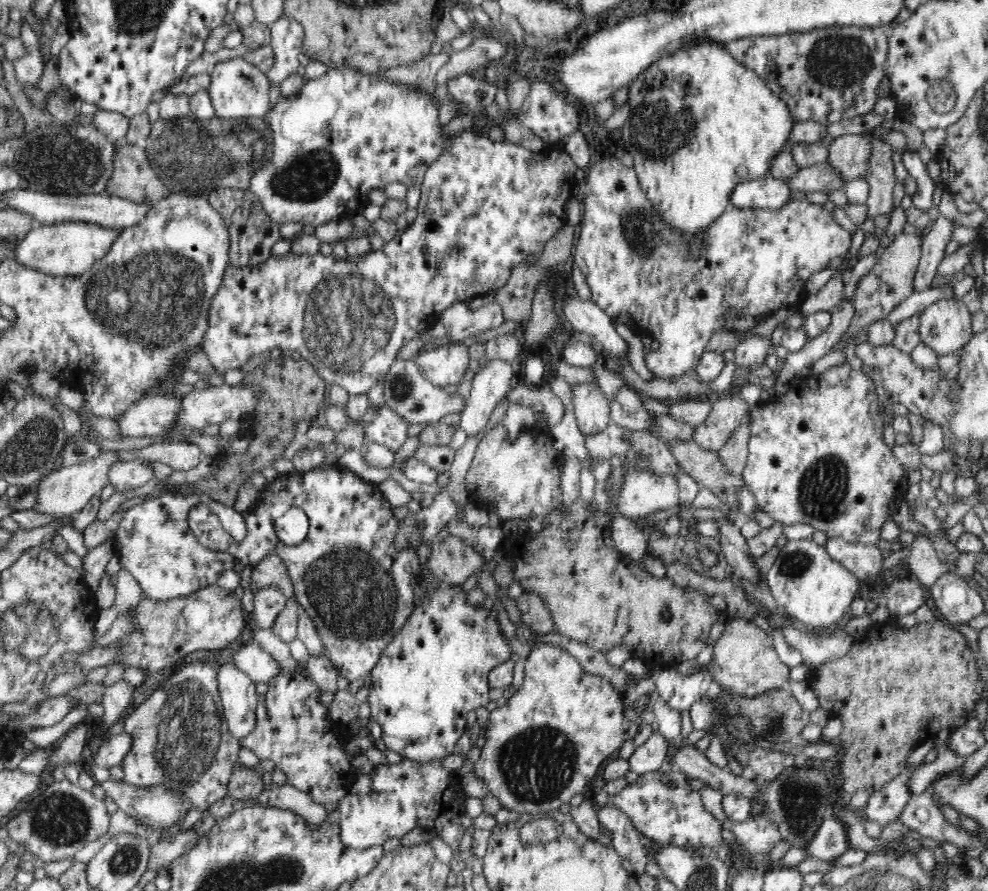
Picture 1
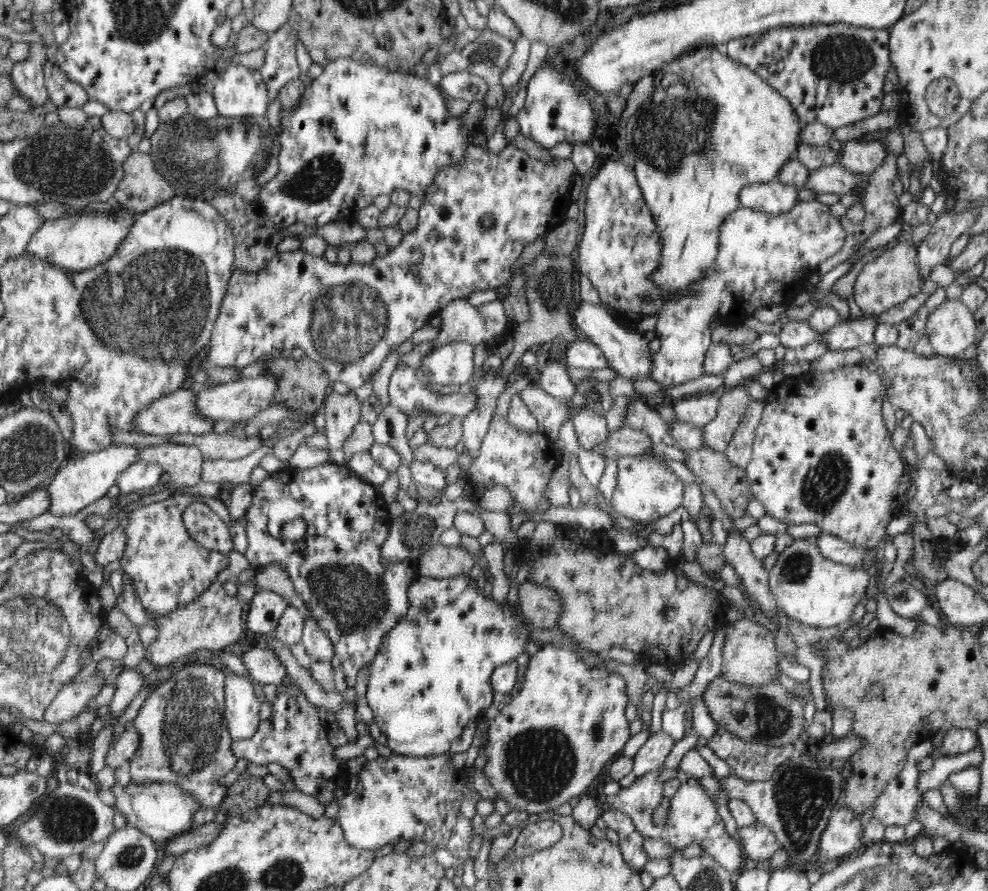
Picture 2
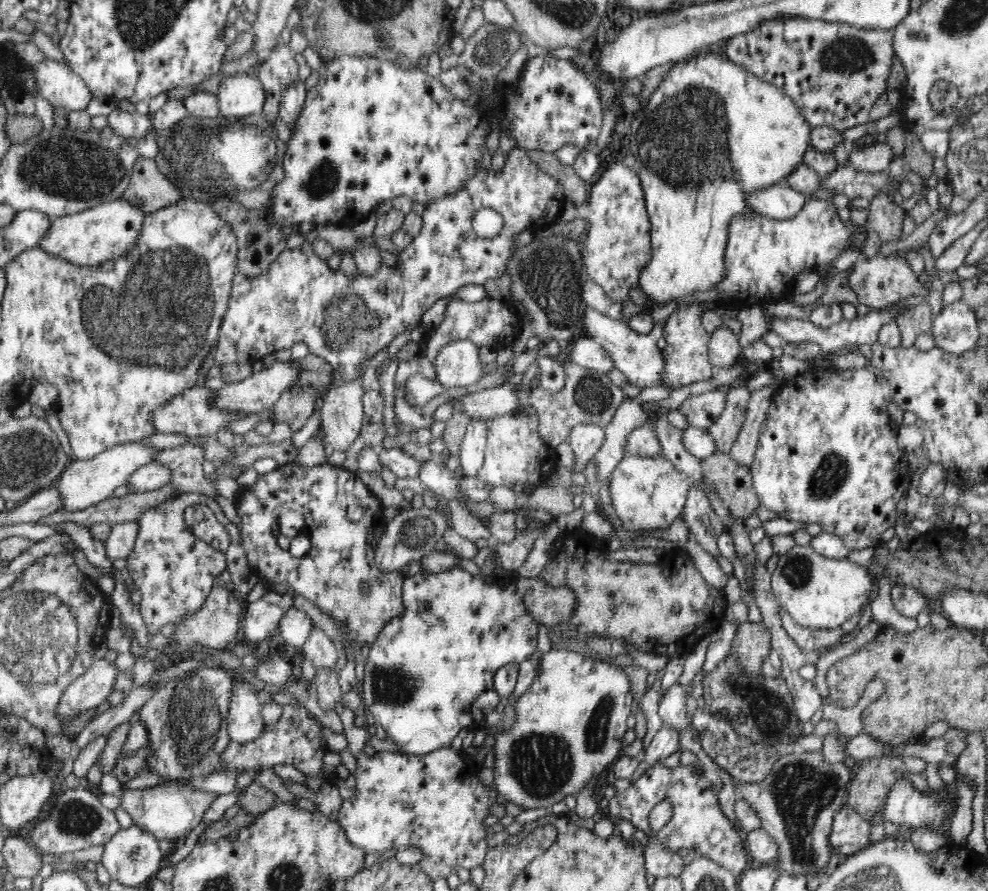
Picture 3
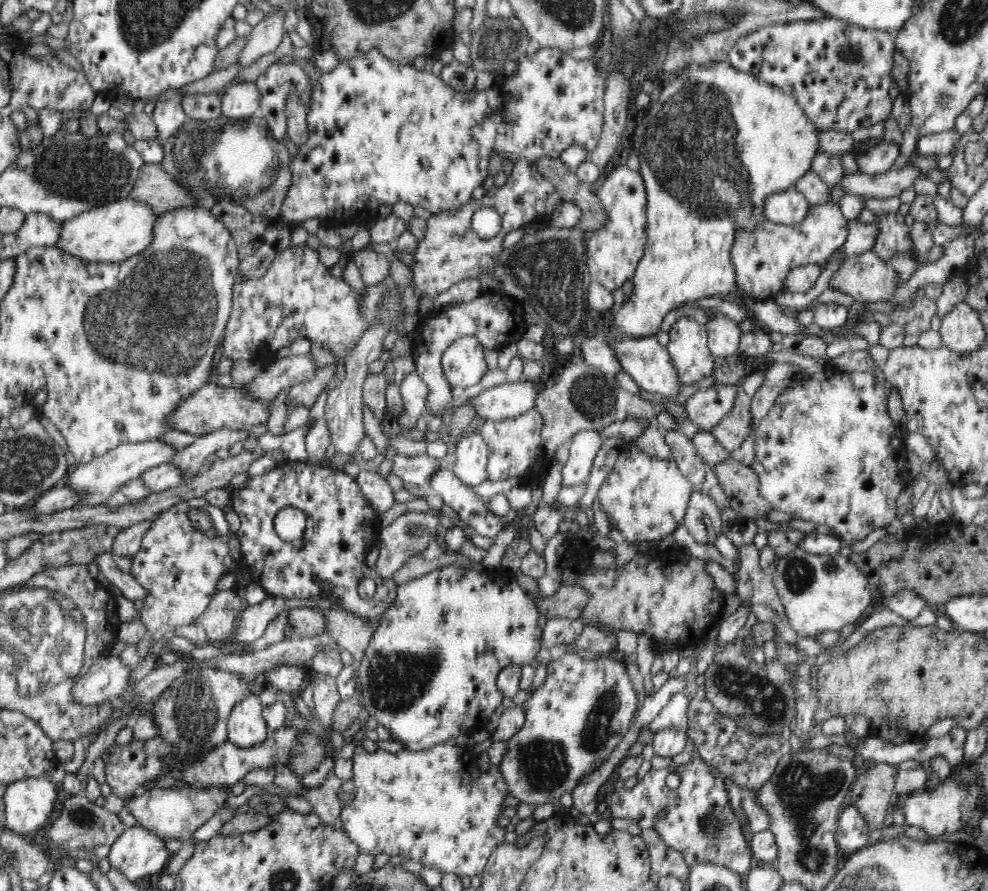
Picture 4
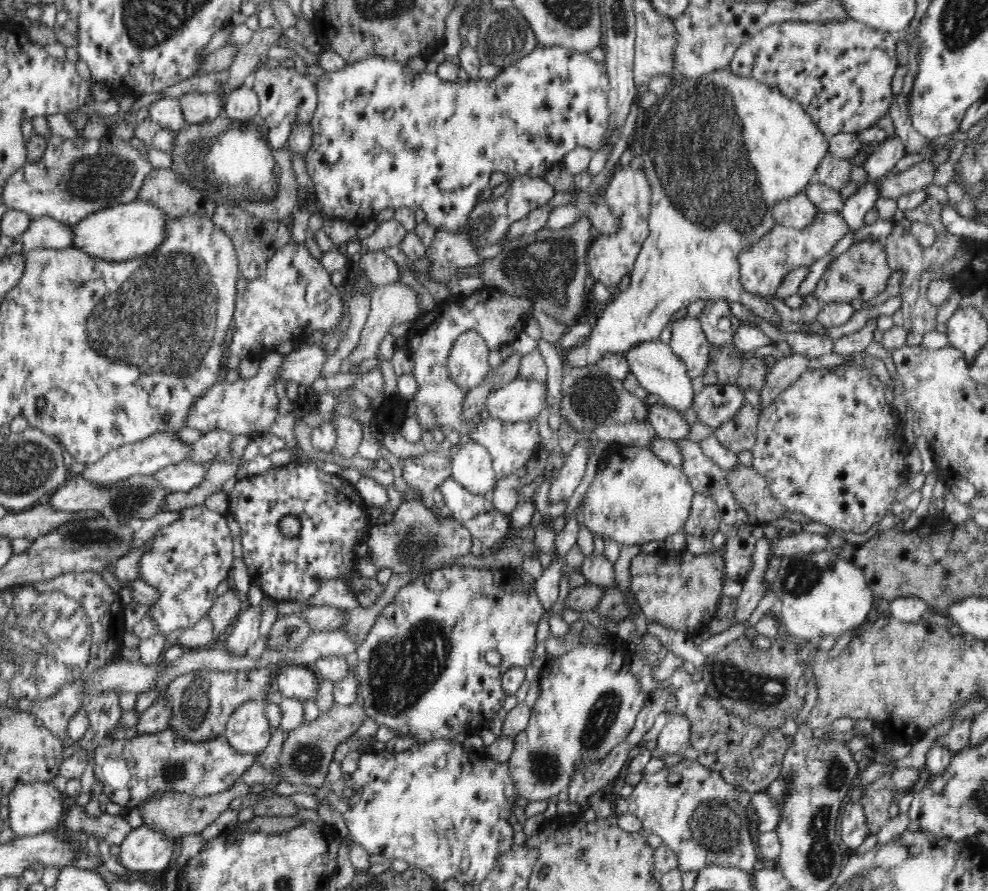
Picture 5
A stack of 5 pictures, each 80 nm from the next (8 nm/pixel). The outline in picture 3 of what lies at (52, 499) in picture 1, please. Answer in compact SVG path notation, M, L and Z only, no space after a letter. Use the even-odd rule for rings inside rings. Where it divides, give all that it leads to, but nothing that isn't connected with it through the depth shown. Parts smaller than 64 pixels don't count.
M126 442L111 447L109 450L86 461L71 459L70 464L62 472L60 479L55 484L60 493L60 499L62 499L62 509L72 512L84 510L84 508L94 506L94 504L102 502L102 500L112 497L119 487L127 484L129 477L135 474L136 470L154 462L158 454L158 450L148 448L144 444Z

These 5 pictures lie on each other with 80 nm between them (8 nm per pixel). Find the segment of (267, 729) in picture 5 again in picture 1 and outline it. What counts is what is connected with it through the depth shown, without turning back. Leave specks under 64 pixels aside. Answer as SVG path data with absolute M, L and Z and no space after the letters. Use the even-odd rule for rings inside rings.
M227 662L217 670L219 700L222 701L222 716L226 719L230 734L241 739L250 734L256 726L256 708L258 697L256 686L250 677L240 670L235 663Z

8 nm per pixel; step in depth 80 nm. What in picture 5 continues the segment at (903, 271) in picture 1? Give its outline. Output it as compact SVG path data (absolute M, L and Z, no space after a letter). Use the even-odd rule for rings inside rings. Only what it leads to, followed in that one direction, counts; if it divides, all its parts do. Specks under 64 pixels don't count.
M870 236L859 242L852 243L850 248L839 254L822 275L813 290L820 306L828 302L850 303L854 298L862 301L876 298L886 288L892 270L884 254L881 241L873 241Z

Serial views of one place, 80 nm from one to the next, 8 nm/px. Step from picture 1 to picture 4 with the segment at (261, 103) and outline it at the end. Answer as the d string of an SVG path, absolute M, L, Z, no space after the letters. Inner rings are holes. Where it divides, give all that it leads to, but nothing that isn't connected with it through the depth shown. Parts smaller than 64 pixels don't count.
M252 82L229 83L221 94L221 113L230 118L246 118L259 112L261 96Z

